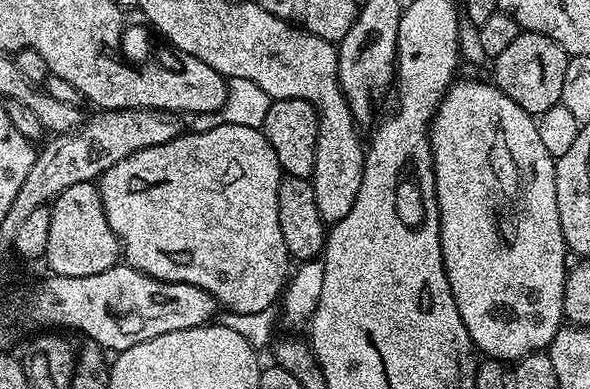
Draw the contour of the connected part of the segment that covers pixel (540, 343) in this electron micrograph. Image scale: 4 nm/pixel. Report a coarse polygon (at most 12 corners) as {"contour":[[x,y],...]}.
{"contour":[[494,83],[429,125],[441,254],[484,357],[564,327],[556,157]]}

